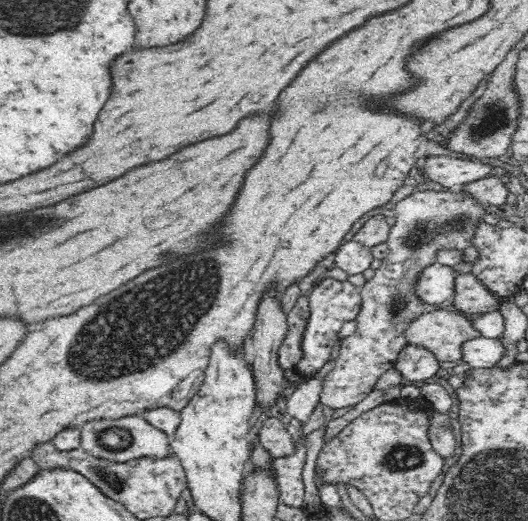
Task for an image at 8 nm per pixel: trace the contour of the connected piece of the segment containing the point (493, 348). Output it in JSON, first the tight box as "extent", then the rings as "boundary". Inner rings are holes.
{"extent":[460,336,503,367],"boundary":[[[478,336],[463,341],[460,353],[466,367],[492,367],[502,357],[503,345],[499,339]]]}

